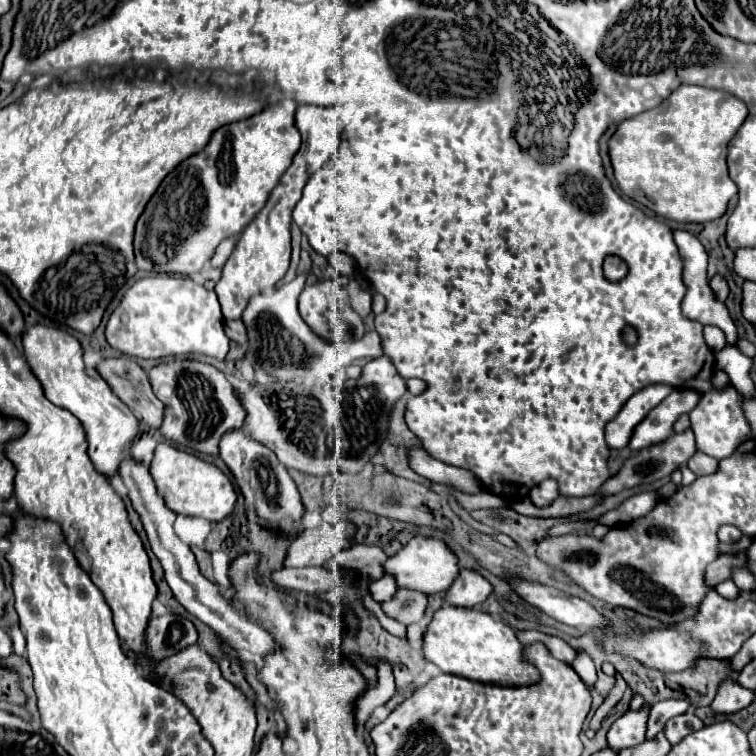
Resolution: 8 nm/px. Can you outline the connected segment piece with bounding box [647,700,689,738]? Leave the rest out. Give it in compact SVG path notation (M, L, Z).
M663 700L651 706L649 722L647 722L647 738L655 738L665 728L665 722L669 718L685 714L687 710L689 710L689 704L685 700Z

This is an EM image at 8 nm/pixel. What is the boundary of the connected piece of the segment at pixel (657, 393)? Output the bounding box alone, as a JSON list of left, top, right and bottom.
[605,384,675,448]

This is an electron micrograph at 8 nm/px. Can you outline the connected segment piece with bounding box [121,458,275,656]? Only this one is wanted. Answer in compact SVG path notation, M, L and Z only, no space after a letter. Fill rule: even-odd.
M137 458L123 462L121 464L121 478L123 478L123 482L129 490L129 498L133 502L133 508L139 512L139 516L143 520L145 532L147 532L149 542L151 542L151 550L163 564L165 580L171 586L175 598L193 616L197 616L201 622L211 626L233 650L237 650L237 652L239 650L249 650L251 654L259 654L259 656L275 650L275 642L273 642L271 634L265 628L257 626L255 622L247 620L235 606L231 606L231 602L221 594L217 584L213 584L205 576L201 576L189 544L185 544L173 530L173 522L175 522L177 514L173 510L169 510L163 496L159 496L159 492L155 488L155 482L153 482L149 470L143 466L143 462L137 460Z

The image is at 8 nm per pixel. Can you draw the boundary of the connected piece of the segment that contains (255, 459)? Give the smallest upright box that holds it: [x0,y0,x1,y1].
[219,428,303,532]

